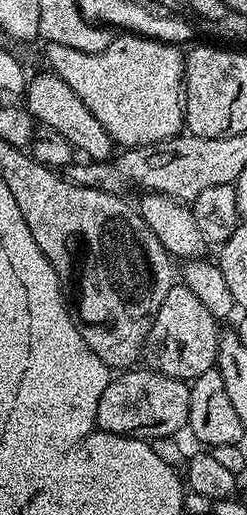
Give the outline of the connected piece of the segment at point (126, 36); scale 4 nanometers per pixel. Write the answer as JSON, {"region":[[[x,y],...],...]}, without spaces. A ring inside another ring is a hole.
{"region":[[[123,32],[115,36],[108,47],[99,53],[75,51],[73,47],[64,47],[61,43],[45,42],[46,61],[49,72],[54,73],[96,115],[100,127],[108,131],[111,142],[118,147],[151,145],[177,137],[184,129],[184,53],[173,44],[162,44],[158,40]]]}

